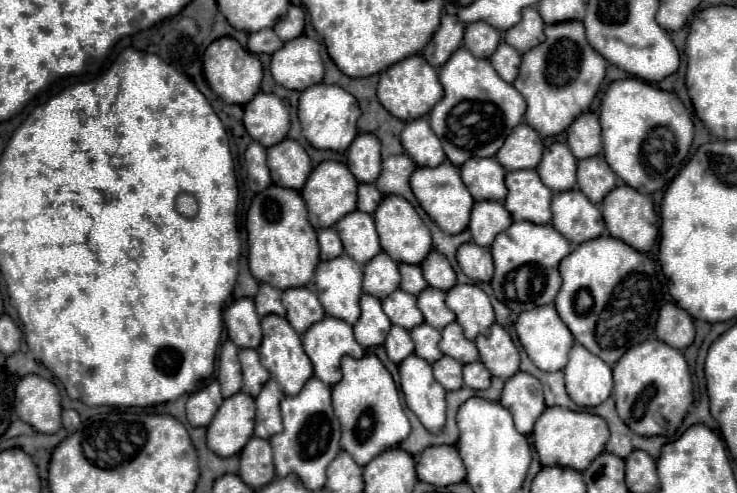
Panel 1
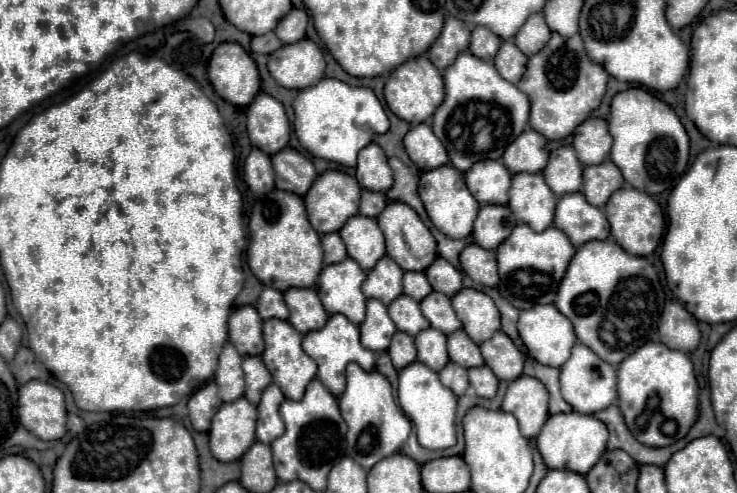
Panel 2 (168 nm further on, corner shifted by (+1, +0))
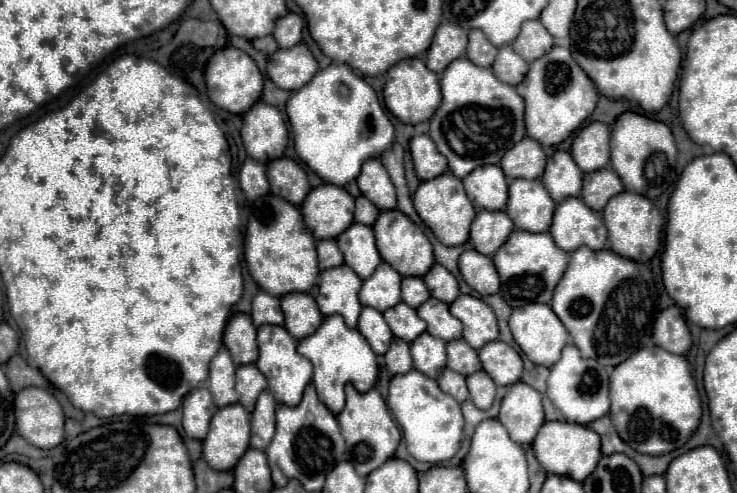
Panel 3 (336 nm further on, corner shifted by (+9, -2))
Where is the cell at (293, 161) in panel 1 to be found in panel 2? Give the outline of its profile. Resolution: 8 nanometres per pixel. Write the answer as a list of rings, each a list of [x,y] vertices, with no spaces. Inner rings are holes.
[[[290,146],[272,156],[272,168],[276,174],[276,188],[298,196],[304,196],[316,178],[314,164]]]

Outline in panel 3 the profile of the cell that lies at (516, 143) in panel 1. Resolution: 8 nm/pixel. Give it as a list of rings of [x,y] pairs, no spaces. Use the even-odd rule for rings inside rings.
[[[526,136],[524,140],[520,140],[520,144],[516,144],[516,148],[510,148],[504,154],[504,160],[500,162],[500,166],[506,174],[506,178],[510,178],[510,180],[514,180],[514,178],[534,180],[544,174],[546,154],[544,154],[542,146],[536,144],[536,140]]]

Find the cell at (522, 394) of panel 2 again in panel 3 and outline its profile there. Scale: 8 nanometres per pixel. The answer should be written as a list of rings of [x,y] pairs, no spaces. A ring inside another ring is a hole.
[[[524,382],[512,384],[502,400],[498,420],[506,426],[514,442],[532,444],[536,432],[544,424],[540,392]]]

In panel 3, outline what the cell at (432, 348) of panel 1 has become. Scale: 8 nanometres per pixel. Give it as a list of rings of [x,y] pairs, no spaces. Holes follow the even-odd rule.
[[[428,332],[420,334],[412,344],[414,368],[428,378],[438,378],[446,368],[446,342],[430,336]]]

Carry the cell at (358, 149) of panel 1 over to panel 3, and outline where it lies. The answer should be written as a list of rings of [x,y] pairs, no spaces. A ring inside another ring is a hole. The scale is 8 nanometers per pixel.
[[[378,158],[368,160],[368,164],[364,164],[364,172],[360,172],[356,182],[362,194],[372,200],[380,210],[396,208],[396,188]]]

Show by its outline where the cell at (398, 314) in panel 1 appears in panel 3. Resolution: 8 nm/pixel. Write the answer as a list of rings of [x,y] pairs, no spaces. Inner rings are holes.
[[[404,302],[396,304],[396,308],[388,308],[388,312],[384,312],[384,318],[386,318],[386,324],[390,326],[390,330],[392,330],[392,334],[396,338],[412,342],[420,334],[426,332],[424,320],[420,320],[418,314],[416,314],[416,310],[410,308]]]

